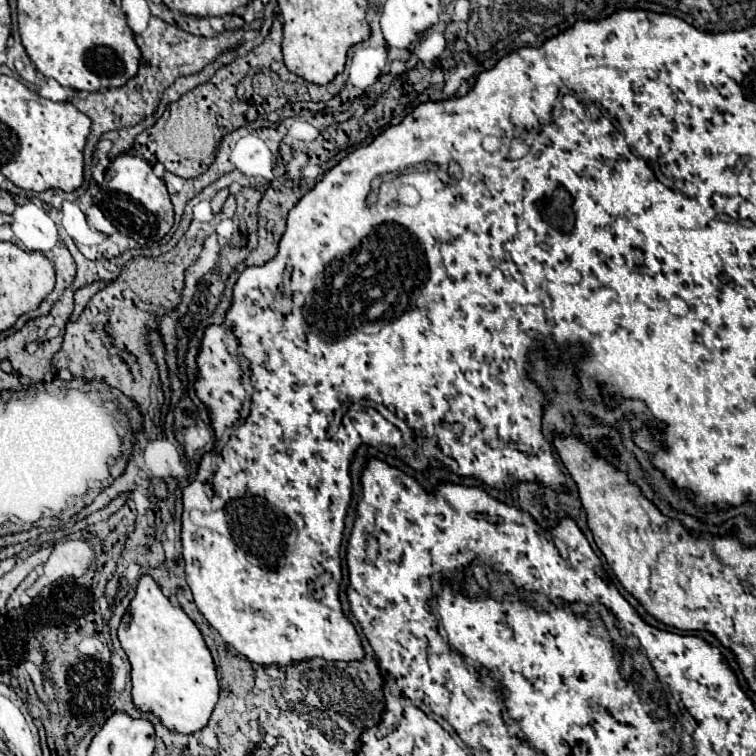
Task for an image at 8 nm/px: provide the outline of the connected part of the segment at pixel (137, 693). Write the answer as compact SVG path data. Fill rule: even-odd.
M150 574L138 580L136 596L118 626L118 638L132 664L134 704L144 712L156 712L162 724L176 732L192 734L204 728L220 692L214 658L194 620L164 596Z

